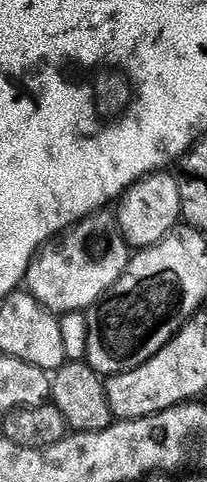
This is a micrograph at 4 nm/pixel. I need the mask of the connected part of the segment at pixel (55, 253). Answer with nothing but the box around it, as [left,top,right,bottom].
[27,212,130,316]

